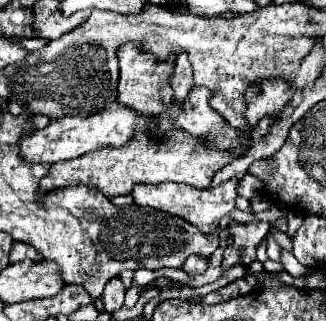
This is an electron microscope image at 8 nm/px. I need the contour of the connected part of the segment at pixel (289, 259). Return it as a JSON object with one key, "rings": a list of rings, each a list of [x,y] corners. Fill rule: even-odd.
{"rings":[[[282,251],[282,267],[284,267],[292,277],[306,277],[306,275],[310,273],[310,269],[304,267],[302,263],[298,263],[298,261],[292,257],[292,253],[288,253],[288,251]]]}

